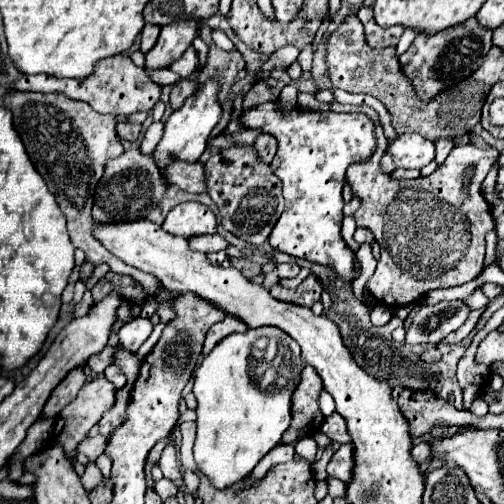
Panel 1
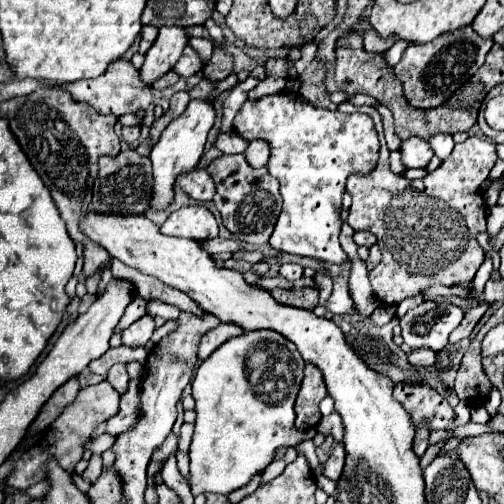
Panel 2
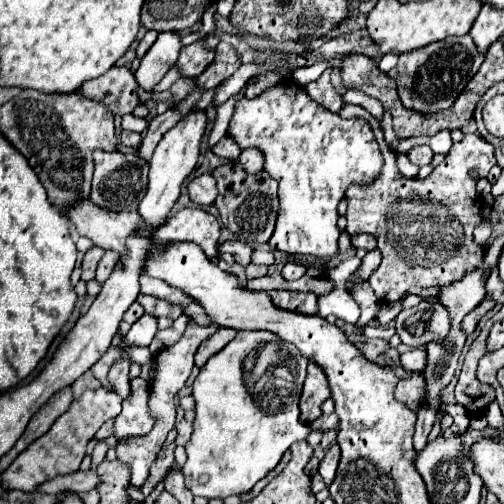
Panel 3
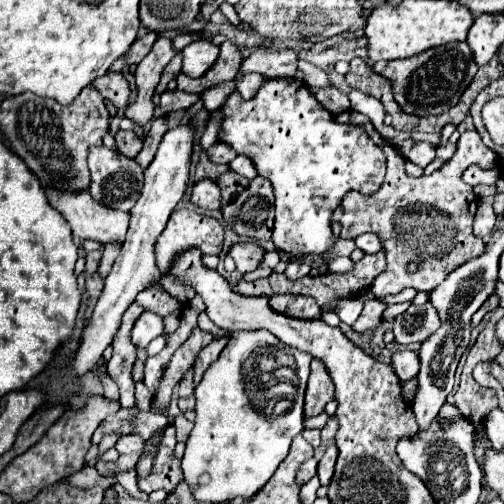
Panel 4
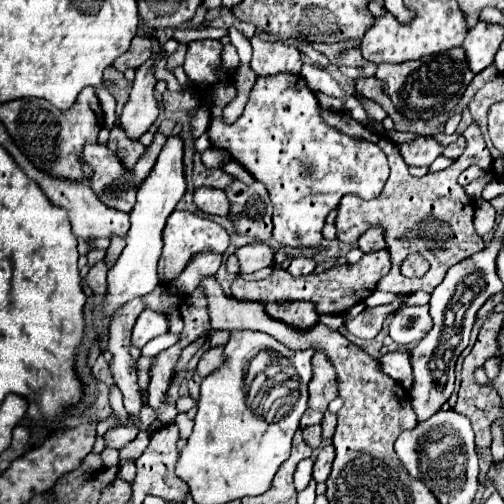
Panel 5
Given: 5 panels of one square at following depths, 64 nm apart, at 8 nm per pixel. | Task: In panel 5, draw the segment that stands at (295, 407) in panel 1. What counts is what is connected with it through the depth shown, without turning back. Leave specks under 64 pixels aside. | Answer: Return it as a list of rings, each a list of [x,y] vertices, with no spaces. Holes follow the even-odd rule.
[[[316,352],[312,356],[312,368],[314,368],[314,376],[310,380],[308,406],[314,410],[320,410],[320,412],[326,412],[328,402],[338,396],[336,370],[324,352]]]

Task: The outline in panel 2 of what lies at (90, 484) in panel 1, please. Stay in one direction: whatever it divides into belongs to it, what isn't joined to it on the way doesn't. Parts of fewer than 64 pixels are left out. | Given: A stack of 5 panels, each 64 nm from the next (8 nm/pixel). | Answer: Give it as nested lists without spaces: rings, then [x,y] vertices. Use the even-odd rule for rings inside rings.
[[[92,454],[90,464],[88,464],[86,472],[84,472],[84,480],[96,482],[96,478],[100,476],[100,472],[102,472],[102,456],[100,454]]]

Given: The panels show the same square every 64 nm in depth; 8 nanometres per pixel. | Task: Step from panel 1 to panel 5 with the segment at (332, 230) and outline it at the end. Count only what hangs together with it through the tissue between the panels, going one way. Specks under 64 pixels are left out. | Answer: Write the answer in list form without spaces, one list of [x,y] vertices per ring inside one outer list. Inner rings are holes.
[[[194,40],[188,44],[184,70],[196,94],[212,100],[208,138],[212,148],[226,150],[254,180],[262,182],[274,204],[274,238],[290,248],[316,248],[322,242],[324,218],[344,194],[376,198],[388,180],[386,154],[372,142],[354,140],[328,128],[320,118],[320,104],[298,74],[258,76],[242,116],[234,124],[222,122],[222,110],[234,98],[234,74],[222,70],[222,42]],[[220,82],[218,94],[208,94]],[[286,84],[290,84],[286,88]],[[208,86],[208,88],[206,88]]]

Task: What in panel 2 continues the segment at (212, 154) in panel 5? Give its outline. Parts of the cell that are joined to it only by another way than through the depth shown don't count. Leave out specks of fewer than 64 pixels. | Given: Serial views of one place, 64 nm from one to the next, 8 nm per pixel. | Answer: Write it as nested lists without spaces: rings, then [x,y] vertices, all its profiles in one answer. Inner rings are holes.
[[[226,132],[226,134],[218,136],[214,146],[224,154],[242,154],[246,150],[248,142],[240,140],[240,136],[236,136],[236,132]]]

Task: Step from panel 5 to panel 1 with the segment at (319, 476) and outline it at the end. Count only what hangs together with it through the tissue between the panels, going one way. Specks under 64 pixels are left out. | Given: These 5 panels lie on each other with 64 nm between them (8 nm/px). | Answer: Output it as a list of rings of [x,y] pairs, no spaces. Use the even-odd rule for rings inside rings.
[[[340,444],[340,448],[334,452],[332,460],[328,462],[326,472],[328,472],[328,476],[344,480],[344,482],[348,482],[352,478],[352,446],[350,444]]]

